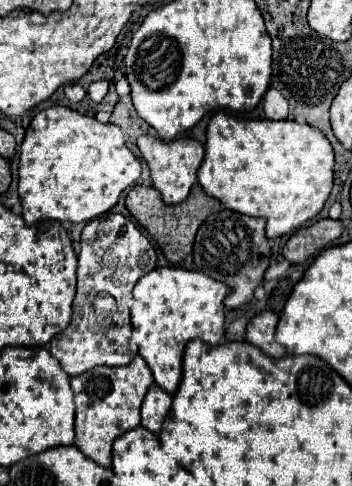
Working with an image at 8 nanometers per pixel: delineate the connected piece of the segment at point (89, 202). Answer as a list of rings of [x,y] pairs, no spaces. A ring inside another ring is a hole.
[[[50,106],[32,118],[20,146],[18,194],[24,208],[22,218],[26,224],[34,224],[38,220],[90,222],[116,206],[120,194],[140,178],[140,168],[140,160],[126,148],[118,126],[102,124],[96,118],[84,116],[66,106]]]

